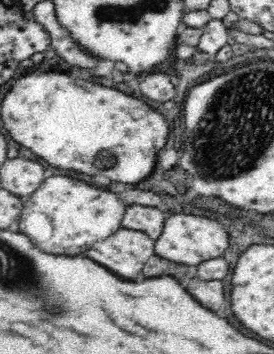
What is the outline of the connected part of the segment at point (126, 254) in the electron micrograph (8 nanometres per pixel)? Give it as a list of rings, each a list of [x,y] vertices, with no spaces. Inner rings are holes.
[[[118,229],[112,237],[96,241],[96,245],[84,255],[124,279],[134,279],[142,271],[148,257],[154,255],[154,241],[140,231]]]

